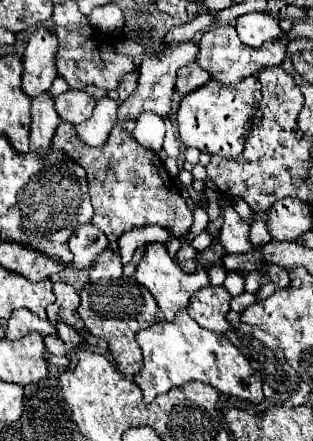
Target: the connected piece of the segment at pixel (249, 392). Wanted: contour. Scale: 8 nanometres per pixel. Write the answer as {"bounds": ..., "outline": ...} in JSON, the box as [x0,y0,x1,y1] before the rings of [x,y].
{"bounds":[133,309,263,405],"outline":[[[187,309],[177,311],[173,321],[157,321],[149,329],[139,331],[137,343],[143,353],[143,369],[133,377],[133,381],[143,391],[145,403],[151,403],[155,395],[167,393],[171,387],[183,385],[187,381],[203,381],[221,393],[235,395],[255,405],[263,401],[261,375],[249,365],[249,361],[225,335],[205,331],[187,313]]]}

